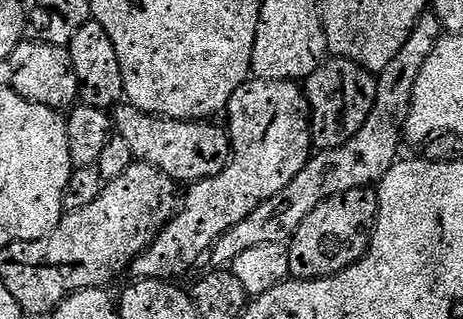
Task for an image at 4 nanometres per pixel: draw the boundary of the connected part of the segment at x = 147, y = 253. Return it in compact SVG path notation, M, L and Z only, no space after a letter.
M257 77L251 78L239 87L236 88L230 105L227 109L229 116L229 124L227 123L227 131L229 134L229 143L231 145L231 155L229 157L229 164L226 168L218 174L218 176L212 176L206 180L198 180L192 185L193 188L189 192L189 197L182 199L180 210L174 215L173 219L169 221L169 224L162 228L160 234L156 237L152 243L140 253L130 264L132 271L137 271L136 275L144 279L152 280L167 280L170 282L180 281L179 278L187 275L199 262L206 257L209 249L220 238L225 231L231 226L235 226L239 222L243 222L243 218L247 218L247 214L251 214L251 210L255 210L263 202L267 202L267 198L275 198L275 194L279 194L279 190L283 190L283 186L287 186L287 182L291 182L291 178L295 174L299 174L299 170L303 170L303 166L307 166L309 157L314 151L313 146L313 130L312 130L312 112L309 106L309 100L305 96L304 89L296 82L292 80L275 80L275 79L259 79Z

